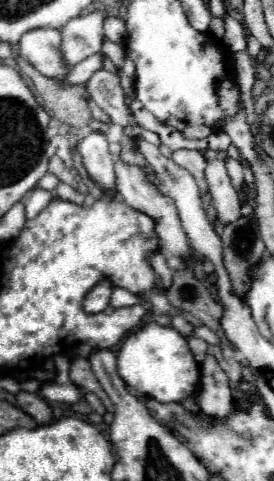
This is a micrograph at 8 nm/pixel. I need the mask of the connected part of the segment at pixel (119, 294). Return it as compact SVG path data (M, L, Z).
M114 288L114 290L112 290L110 304L112 304L114 308L134 306L134 304L138 304L138 296L136 296L136 294L132 294L132 292L128 292L128 290L124 290L124 288Z

